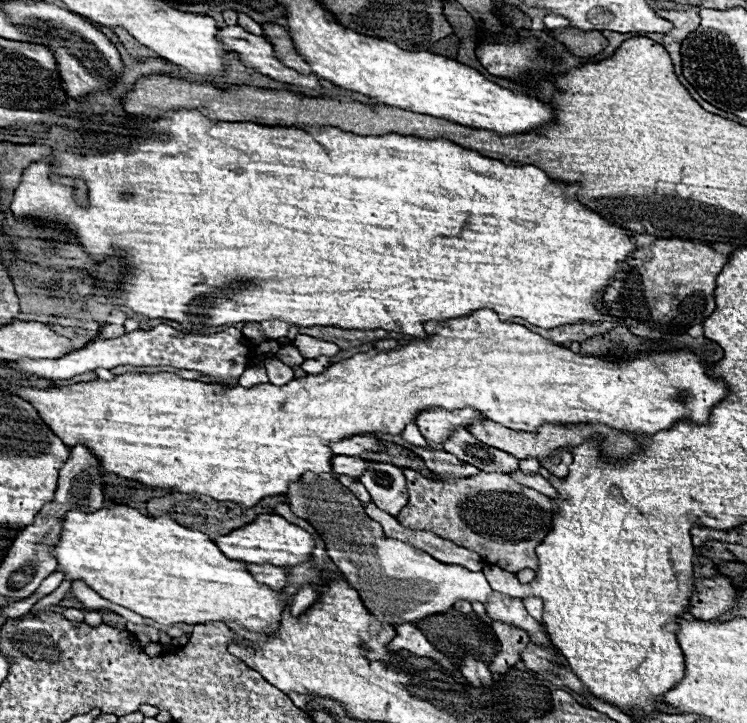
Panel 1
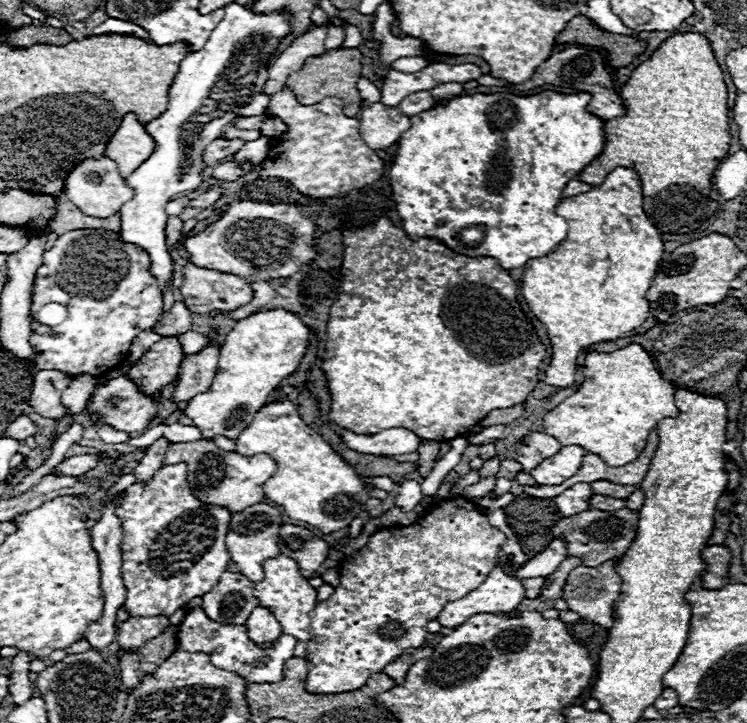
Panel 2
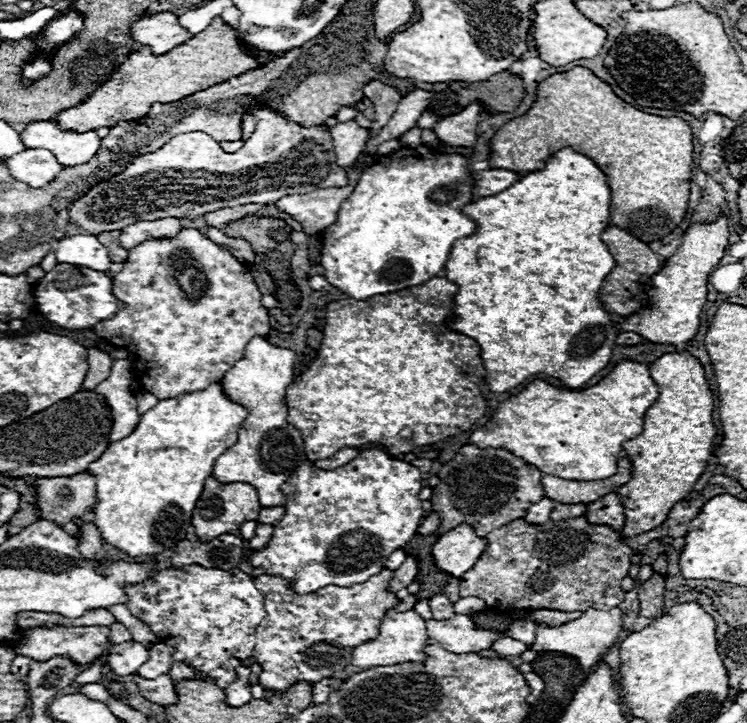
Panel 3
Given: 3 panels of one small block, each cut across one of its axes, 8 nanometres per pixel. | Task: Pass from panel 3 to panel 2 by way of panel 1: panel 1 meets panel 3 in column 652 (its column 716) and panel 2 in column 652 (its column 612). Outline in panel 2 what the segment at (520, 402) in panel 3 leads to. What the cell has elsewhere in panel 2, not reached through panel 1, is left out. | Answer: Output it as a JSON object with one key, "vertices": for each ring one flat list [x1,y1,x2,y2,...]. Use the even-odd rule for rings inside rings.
{"vertices":[[630,344,610,354,592,352,584,358,584,382,578,392,560,402,552,412,544,416,544,432,554,436,562,446,582,446,586,452,598,454,608,466,624,466,640,456,646,446,648,434,662,418,678,416,678,408,674,404,676,386,664,380,652,362,650,354,640,344]]}

